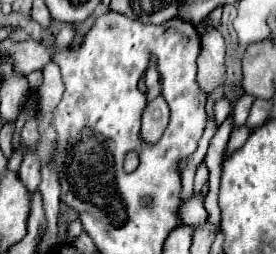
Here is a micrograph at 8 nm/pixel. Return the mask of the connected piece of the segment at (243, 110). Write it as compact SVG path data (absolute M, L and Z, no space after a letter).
M242 94L242 96L238 98L238 102L234 104L234 110L232 110L234 126L244 126L244 124L246 124L252 102L254 102L254 98L248 96L248 94Z

